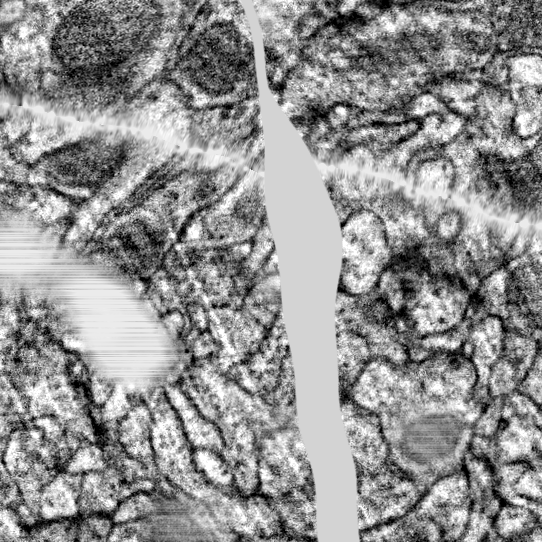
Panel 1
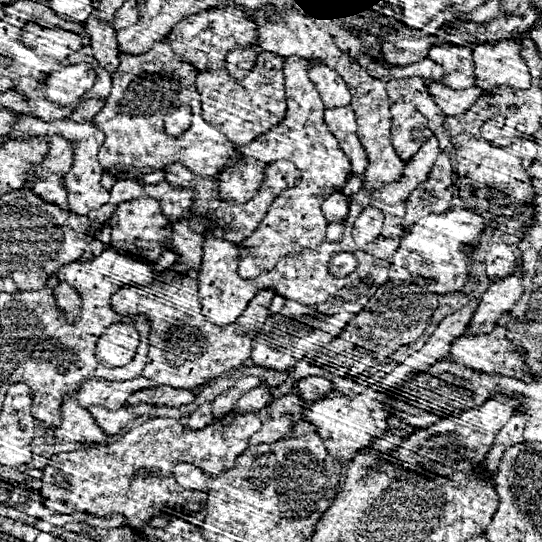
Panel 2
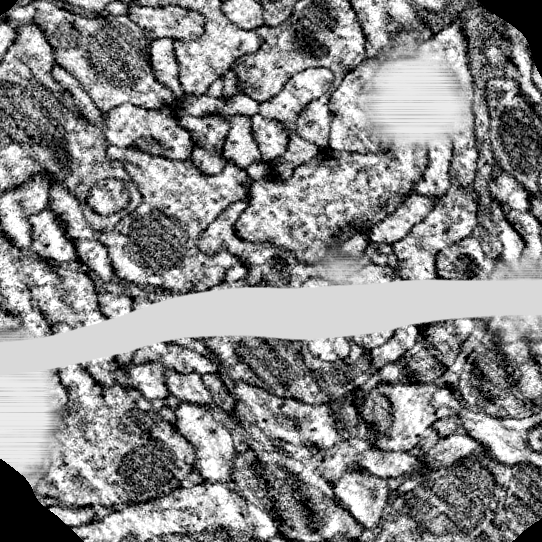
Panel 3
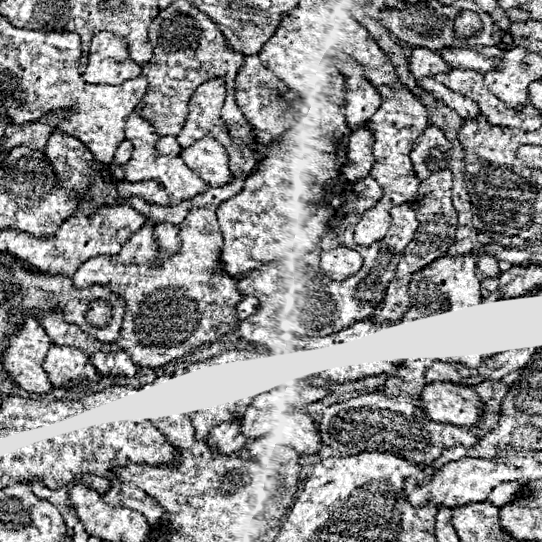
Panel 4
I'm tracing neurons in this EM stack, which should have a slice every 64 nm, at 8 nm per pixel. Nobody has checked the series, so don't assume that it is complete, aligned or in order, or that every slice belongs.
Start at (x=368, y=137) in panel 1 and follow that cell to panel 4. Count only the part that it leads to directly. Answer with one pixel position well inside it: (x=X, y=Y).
(x=117, y=363)

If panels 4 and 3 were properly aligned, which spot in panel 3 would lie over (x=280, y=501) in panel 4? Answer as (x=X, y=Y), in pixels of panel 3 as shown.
(x=159, y=488)

